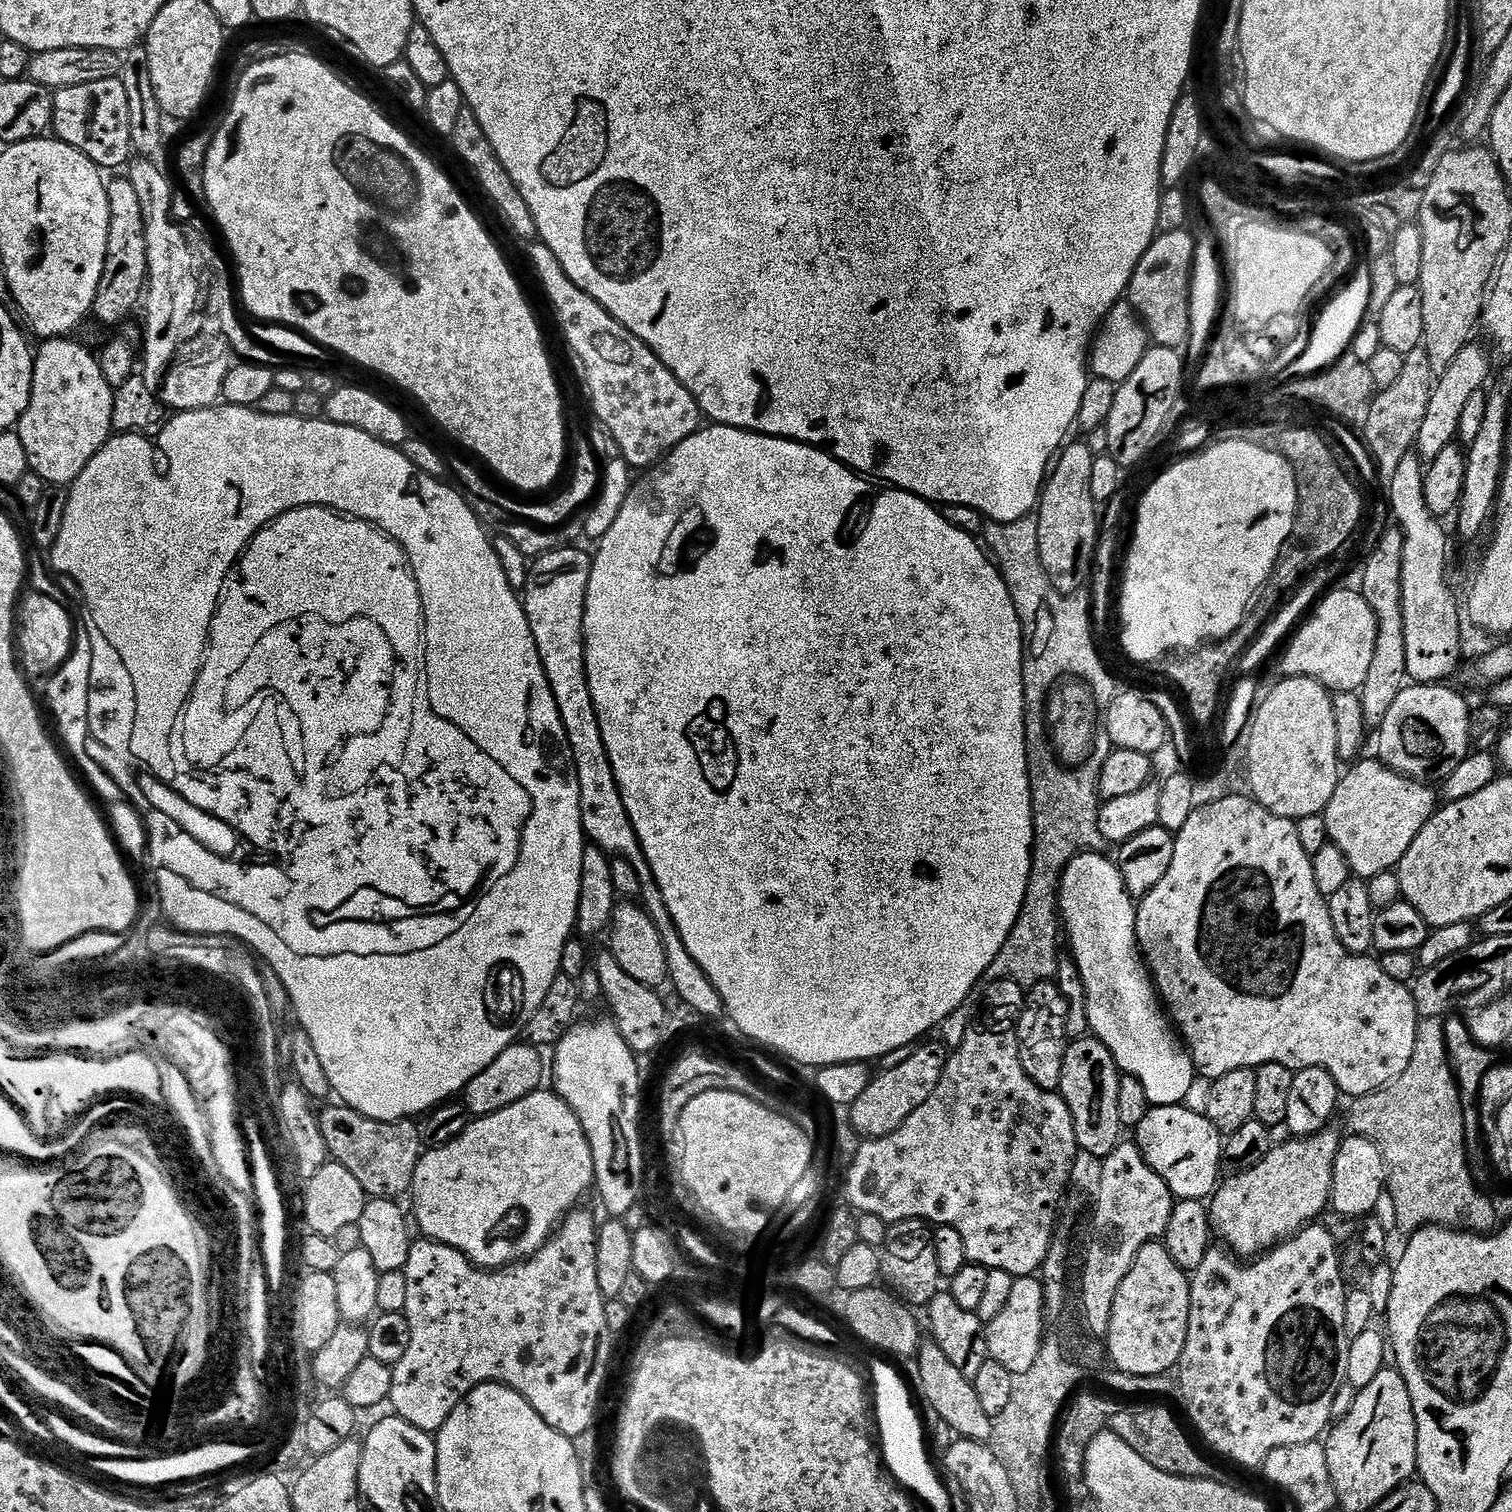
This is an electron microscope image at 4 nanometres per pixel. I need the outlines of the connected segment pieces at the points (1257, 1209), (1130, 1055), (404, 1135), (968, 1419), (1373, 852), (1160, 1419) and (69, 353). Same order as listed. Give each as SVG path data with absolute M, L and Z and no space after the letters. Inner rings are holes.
M1329 1126L1323 1128L1321 1132L1315 1132L1313 1136L1301 1136L1299 1138L1288 1138L1285 1144L1277 1143L1273 1146L1269 1153L1256 1166L1246 1169L1243 1172L1238 1172L1229 1175L1229 1180L1217 1187L1214 1195L1210 1200L1210 1215L1212 1218L1212 1230L1215 1239L1219 1241L1223 1247L1227 1248L1229 1252L1235 1254L1240 1258L1255 1258L1264 1255L1278 1244L1283 1244L1284 1241L1289 1240L1290 1237L1298 1235L1309 1224L1319 1221L1320 1215L1325 1211L1326 1213L1330 1208L1330 1201L1332 1198L1332 1183L1334 1182L1334 1158L1338 1158L1338 1150L1340 1149L1340 1141L1342 1139L1341 1133L1335 1132L1335 1127Z
M1080 852L1074 859L1068 863L1066 870L1060 879L1060 902L1058 905L1058 916L1062 921L1063 931L1068 931L1068 944L1072 947L1070 952L1071 959L1075 960L1076 968L1080 971L1080 977L1084 983L1084 999L1088 1001L1088 1026L1091 1035L1102 1041L1110 1050L1117 1068L1126 1076L1138 1078L1142 1082L1142 1090L1146 1090L1146 1098L1149 1105L1161 1108L1171 1104L1183 1105L1184 1100L1192 1092L1192 1087L1198 1083L1196 1067L1192 1061L1192 1055L1188 1053L1183 1040L1180 1039L1180 1033L1176 1031L1162 1001L1159 992L1156 990L1151 972L1148 970L1147 963L1140 951L1140 944L1136 941L1136 904L1130 893L1127 892L1126 884L1123 882L1122 874L1115 859L1107 860L1106 855L1099 852Z
M347 1106L341 1109L340 1116L332 1112L318 1116L318 1135L323 1147L332 1151L331 1159L346 1166L362 1182L362 1190L369 1197L381 1200L407 1197L422 1155L419 1127L411 1119L375 1120Z
M938 1342L921 1343L920 1351L914 1357L916 1372L920 1375L920 1388L924 1391L924 1400L936 1411L935 1419L950 1426L957 1437L965 1440L988 1442L992 1439L993 1417L986 1414L982 1402L978 1402L976 1385L961 1374L946 1358L946 1353Z
M1361 759L1353 763L1352 768L1341 775L1338 786L1334 790L1334 798L1324 807L1323 817L1328 827L1328 838L1331 843L1346 854L1346 862L1350 862L1353 877L1367 882L1374 874L1391 872L1399 865L1400 860L1410 850L1410 842L1418 838L1422 826L1430 822L1430 818L1438 810L1438 792L1435 787L1419 780L1411 780L1409 776L1398 774L1394 769L1381 764L1379 759Z
M1136 1408L1133 1412L1119 1410L1110 1421L1110 1431L1118 1434L1126 1446L1138 1450L1150 1466L1158 1466L1158 1470L1166 1470L1166 1474L1175 1476L1199 1476L1208 1478L1213 1475L1212 1468L1204 1461L1204 1456L1192 1445L1190 1437L1184 1433L1180 1420L1168 1408Z
M48 338L34 352L32 362L32 389L30 402L22 414L18 431L22 446L26 446L26 458L31 471L44 479L48 486L70 486L86 470L90 458L104 448L105 442L113 435L112 415L114 414L114 389L102 374L100 361L88 348L75 344L72 338Z

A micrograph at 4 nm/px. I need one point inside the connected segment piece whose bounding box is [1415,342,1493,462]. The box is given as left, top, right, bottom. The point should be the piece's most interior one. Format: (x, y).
(1467, 373)

